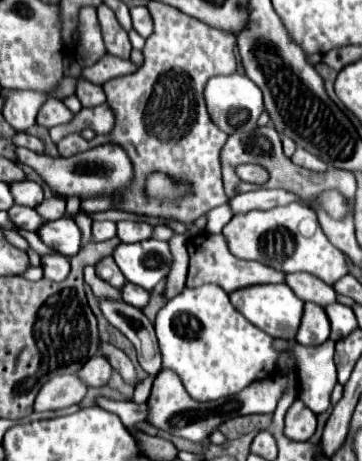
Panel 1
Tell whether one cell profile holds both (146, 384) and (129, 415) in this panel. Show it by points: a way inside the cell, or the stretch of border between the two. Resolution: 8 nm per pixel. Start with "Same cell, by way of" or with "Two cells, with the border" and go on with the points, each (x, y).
Two cells, with the border (132, 400), (134, 401), (134, 403), (138, 403), (138, 405), (146, 404)

